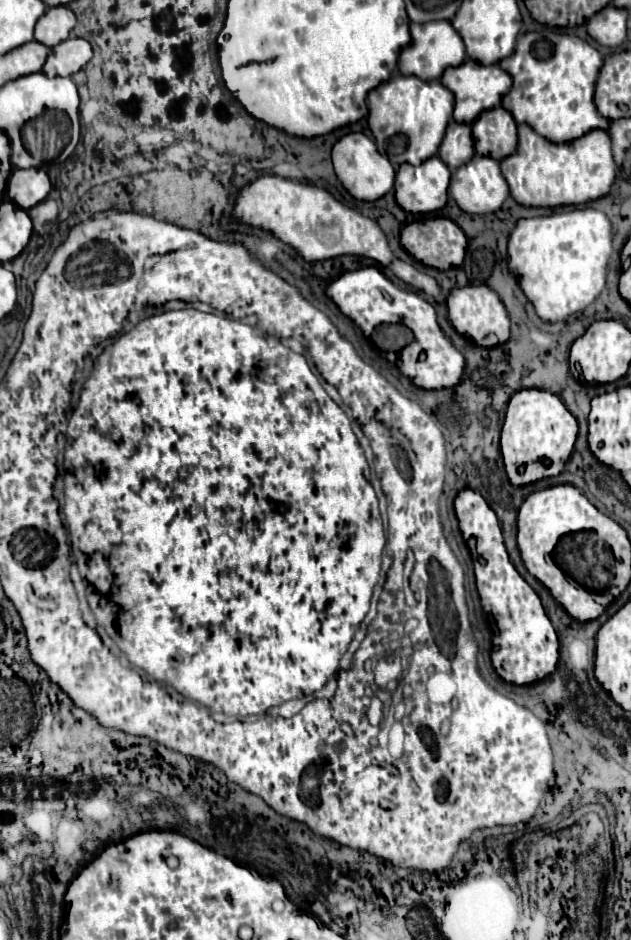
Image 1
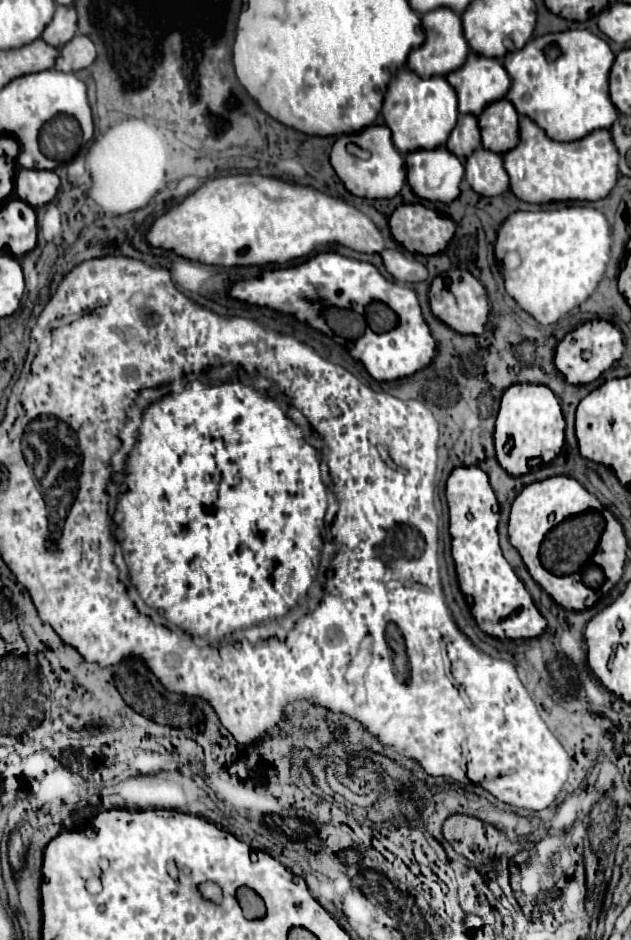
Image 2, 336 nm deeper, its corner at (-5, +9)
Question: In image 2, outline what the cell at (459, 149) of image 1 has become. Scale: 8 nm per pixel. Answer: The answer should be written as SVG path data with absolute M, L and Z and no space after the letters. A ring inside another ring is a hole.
M459 116L457 128L453 128L453 132L447 140L447 150L453 152L459 160L465 160L479 146L481 146L481 136L479 136L477 118L475 116Z

